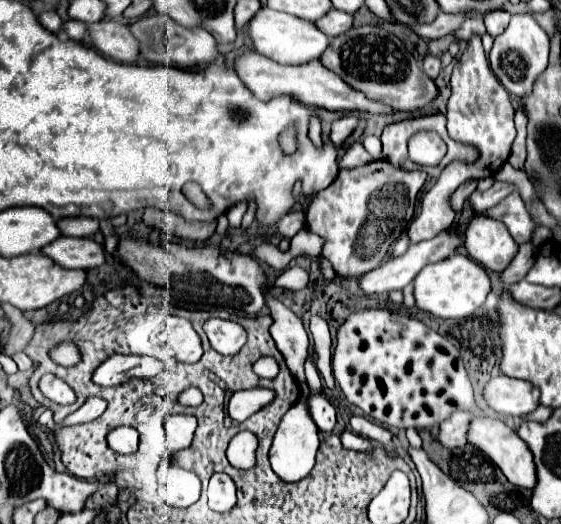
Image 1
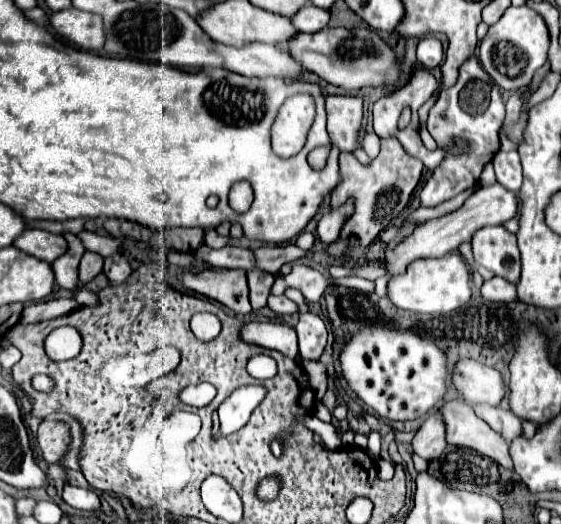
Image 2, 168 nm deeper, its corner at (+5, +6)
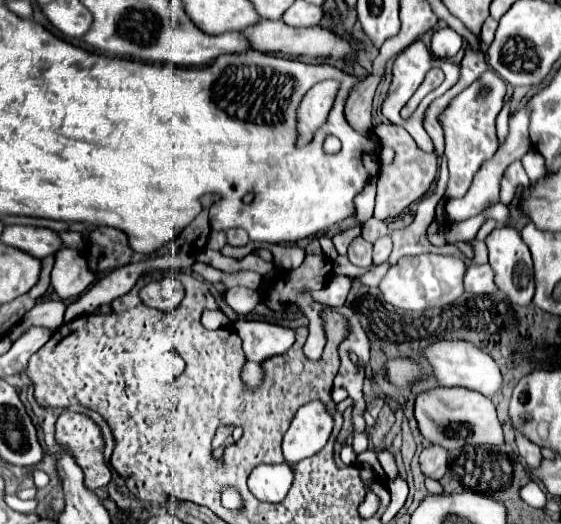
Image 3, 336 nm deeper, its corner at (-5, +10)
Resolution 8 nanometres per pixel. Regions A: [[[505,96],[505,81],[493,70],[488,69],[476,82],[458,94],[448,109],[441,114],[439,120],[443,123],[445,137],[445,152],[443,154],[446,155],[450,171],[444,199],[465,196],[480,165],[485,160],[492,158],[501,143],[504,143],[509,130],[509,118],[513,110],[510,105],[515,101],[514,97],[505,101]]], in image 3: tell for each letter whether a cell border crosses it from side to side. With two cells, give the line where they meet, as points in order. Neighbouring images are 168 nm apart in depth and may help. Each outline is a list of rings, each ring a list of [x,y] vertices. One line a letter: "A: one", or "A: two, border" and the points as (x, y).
A: two, border (505, 101), (496, 116), (495, 123), (496, 134), (500, 143)

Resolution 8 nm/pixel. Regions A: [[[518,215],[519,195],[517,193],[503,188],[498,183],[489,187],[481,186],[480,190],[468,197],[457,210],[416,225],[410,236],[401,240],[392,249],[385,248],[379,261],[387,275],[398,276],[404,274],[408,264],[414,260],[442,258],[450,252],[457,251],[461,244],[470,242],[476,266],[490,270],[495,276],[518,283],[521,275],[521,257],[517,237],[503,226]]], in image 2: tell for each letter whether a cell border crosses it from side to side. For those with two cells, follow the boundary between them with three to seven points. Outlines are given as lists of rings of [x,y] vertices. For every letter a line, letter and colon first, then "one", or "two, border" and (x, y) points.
A: two, border (502, 225), (493, 224), (480, 227), (471, 235), (470, 242)

